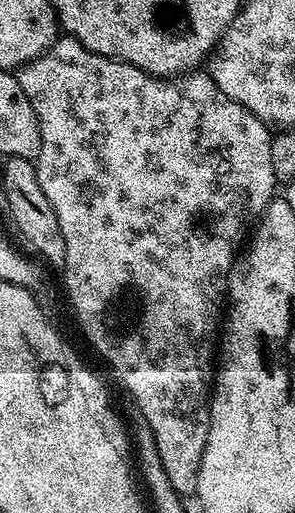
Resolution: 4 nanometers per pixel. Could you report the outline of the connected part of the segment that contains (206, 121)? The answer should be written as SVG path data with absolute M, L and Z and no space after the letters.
M58 38L48 51L20 68L16 77L23 93L27 93L27 101L31 101L31 109L35 109L39 125L41 144L35 160L37 176L43 194L47 196L47 201L51 201L51 209L55 209L55 221L59 221L59 229L63 229L63 274L69 303L73 306L73 311L81 322L81 331L89 338L90 345L109 362L118 381L129 390L135 407L146 417L172 489L181 497L192 496L197 489L203 449L207 445L209 400L215 382L215 340L223 319L229 270L233 268L233 261L239 254L239 248L246 242L251 228L274 199L276 191L273 190L279 186L277 174L271 165L273 140L270 128L262 119L255 117L255 113L227 97L227 93L223 93L219 85L215 85L212 77L200 79L197 73L178 79L148 75L146 71L130 63L91 53L78 39Z

